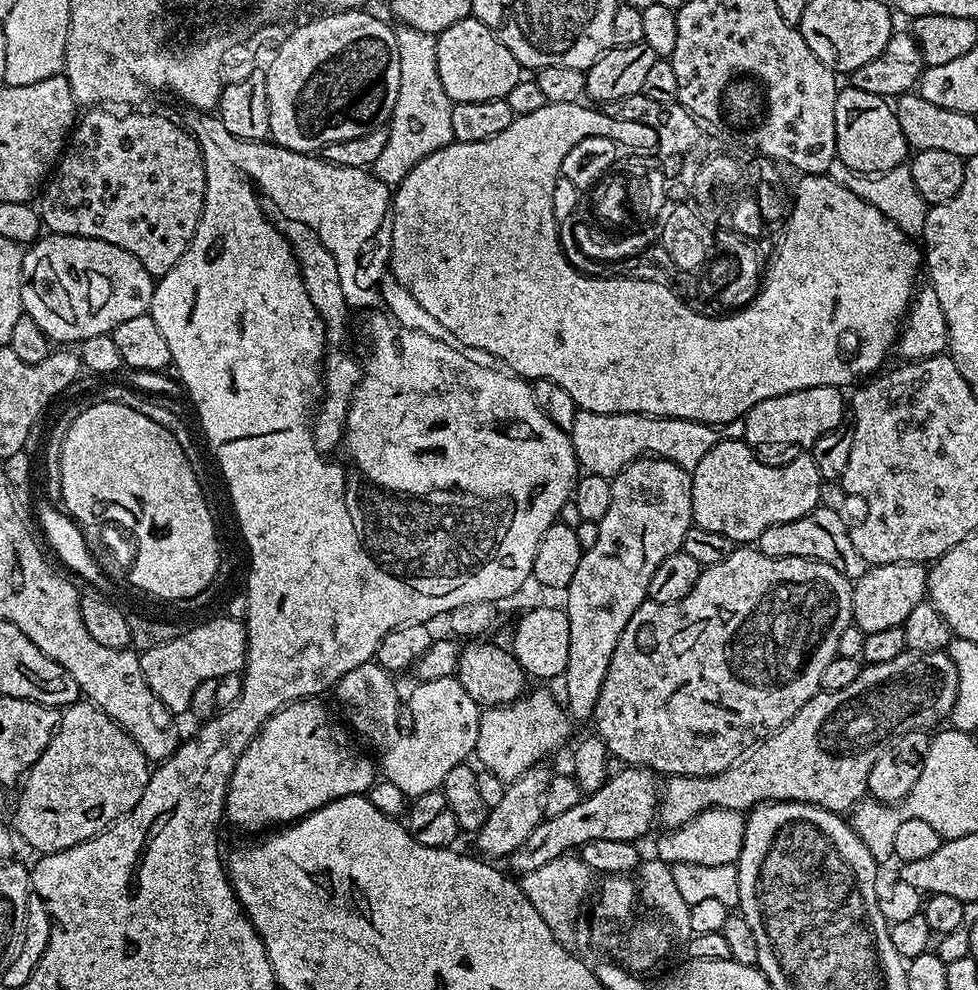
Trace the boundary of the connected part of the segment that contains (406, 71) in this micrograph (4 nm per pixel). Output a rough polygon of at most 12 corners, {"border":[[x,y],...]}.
{"border":[[395,29],[400,77],[371,166],[395,186],[453,143],[436,36]]}

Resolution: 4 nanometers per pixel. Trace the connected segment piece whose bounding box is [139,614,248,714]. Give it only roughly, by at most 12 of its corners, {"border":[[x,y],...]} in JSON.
{"border":[[217,620],[139,653],[142,674],[174,714],[198,682],[240,672],[245,625]]}

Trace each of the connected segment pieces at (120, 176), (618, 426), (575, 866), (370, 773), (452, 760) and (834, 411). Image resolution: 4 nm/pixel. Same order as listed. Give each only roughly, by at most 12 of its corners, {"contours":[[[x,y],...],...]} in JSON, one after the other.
{"contours":[[[92,106],[39,193],[41,225],[186,254],[206,174],[187,128]],[[577,411],[576,463],[617,476],[663,458],[694,469],[718,439],[696,420]],[[576,854],[518,883],[557,942],[572,946],[594,873]],[[312,698],[279,708],[234,766],[224,815],[263,833],[377,769]],[[359,664],[334,695],[407,798],[475,753],[482,708],[455,676],[421,680],[400,736],[389,672]],[[814,386],[744,413],[745,444],[811,449],[846,418],[846,396]]]}

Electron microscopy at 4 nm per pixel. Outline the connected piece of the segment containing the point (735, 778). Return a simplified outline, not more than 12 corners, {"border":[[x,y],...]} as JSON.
{"border":[[947,651],[817,692],[717,776],[667,777],[659,823],[778,800],[847,813],[877,752],[951,717]]}

